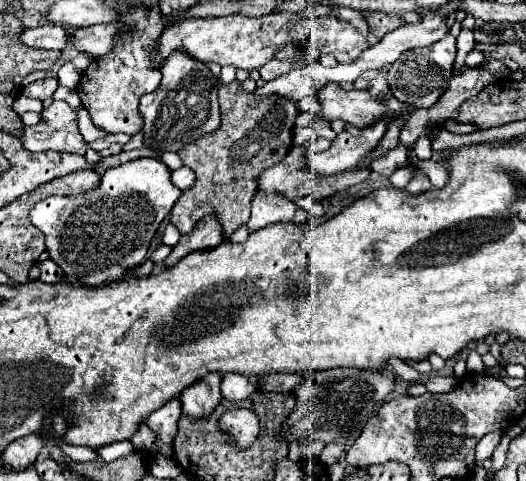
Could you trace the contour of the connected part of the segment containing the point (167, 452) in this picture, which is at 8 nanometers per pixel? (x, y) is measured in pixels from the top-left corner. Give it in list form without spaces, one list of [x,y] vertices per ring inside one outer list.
[[[175,397],[173,401],[167,401],[161,409],[153,411],[147,417],[147,425],[157,433],[159,441],[151,449],[153,453],[171,457],[173,455],[173,437],[177,435],[177,421],[181,417],[181,401]]]

